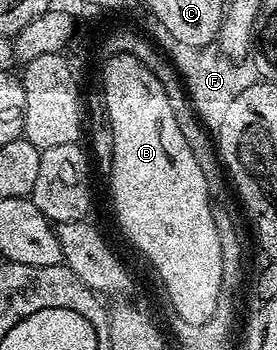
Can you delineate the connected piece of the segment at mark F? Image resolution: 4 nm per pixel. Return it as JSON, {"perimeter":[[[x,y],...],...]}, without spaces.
{"perimeter":[[[180,45],[177,50],[176,54],[171,54],[170,60],[180,74],[196,116],[200,118],[205,129],[220,129],[222,115],[226,115],[226,107],[230,107],[230,103],[234,103],[234,99],[238,99],[238,95],[242,95],[242,91],[246,91],[246,87],[254,80],[249,66],[224,56],[212,47],[191,49],[189,45]]]}

